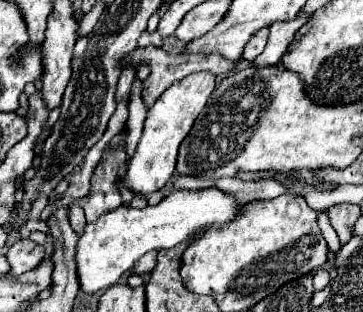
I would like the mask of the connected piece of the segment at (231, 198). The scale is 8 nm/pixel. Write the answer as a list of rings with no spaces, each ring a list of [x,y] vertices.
[[[217,187],[195,189],[195,191],[173,191],[163,197],[157,205],[147,205],[145,209],[133,207],[117,207],[113,211],[103,213],[95,223],[87,223],[85,233],[77,243],[77,275],[83,293],[93,295],[101,289],[107,289],[119,281],[119,277],[133,267],[133,263],[151,249],[171,249],[191,235],[221,227],[231,223],[247,203],[239,201],[235,193],[221,191]]]

